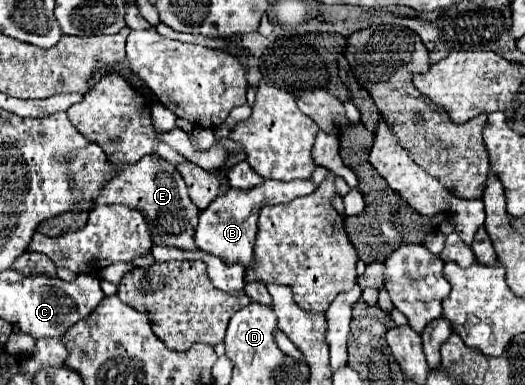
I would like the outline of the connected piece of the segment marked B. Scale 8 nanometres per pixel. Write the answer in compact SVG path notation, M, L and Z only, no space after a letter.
M265 179L259 187L253 187L249 191L231 187L225 195L219 195L215 201L209 203L207 209L201 211L197 233L195 233L197 247L201 251L221 257L225 263L239 263L245 269L251 269L255 263L255 235L257 235L257 219L259 219L261 207L287 203L287 201L293 201L295 197L309 195L311 191L315 191L315 185L303 179L287 181L287 183Z

